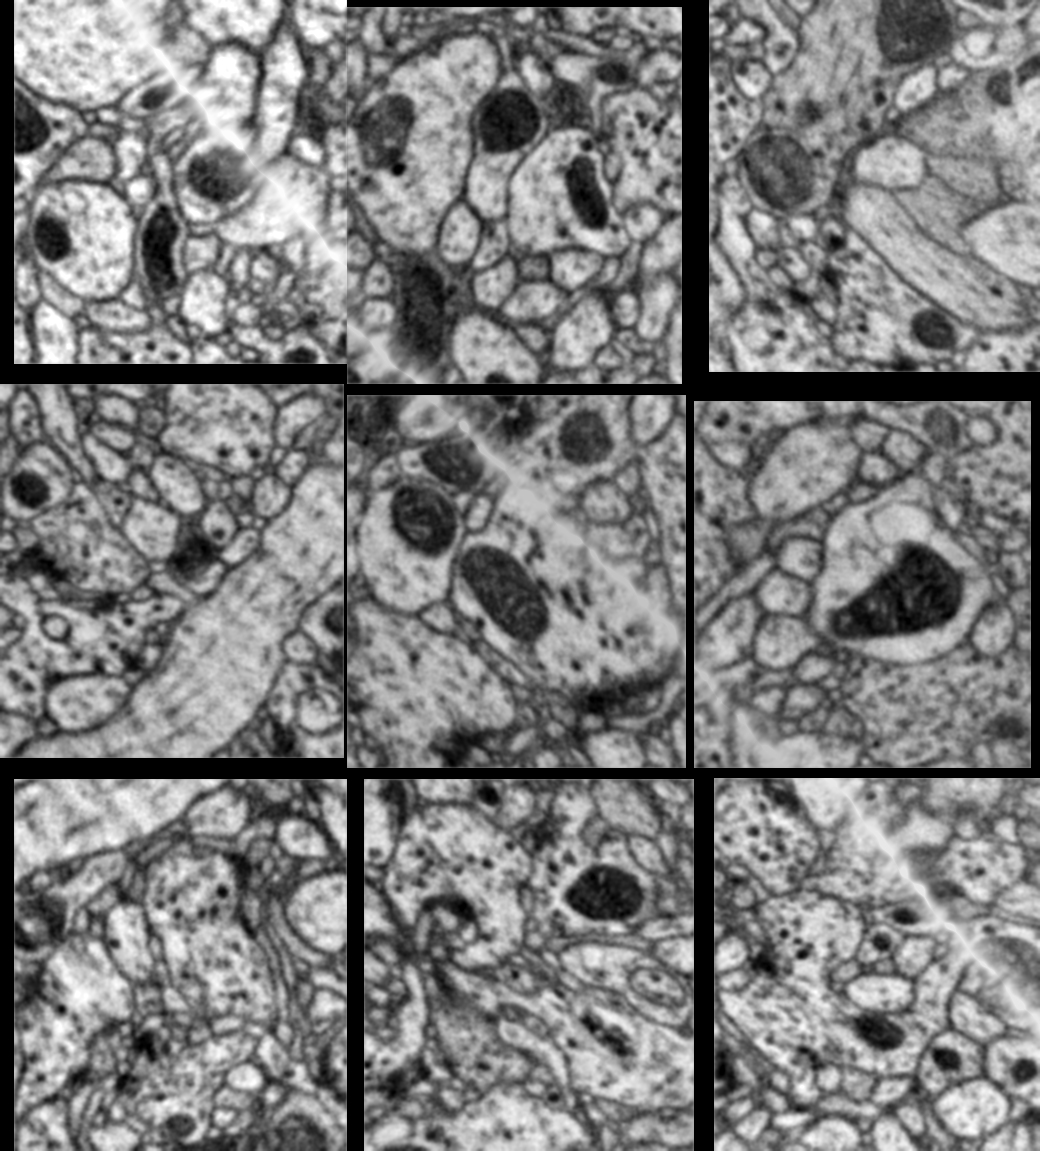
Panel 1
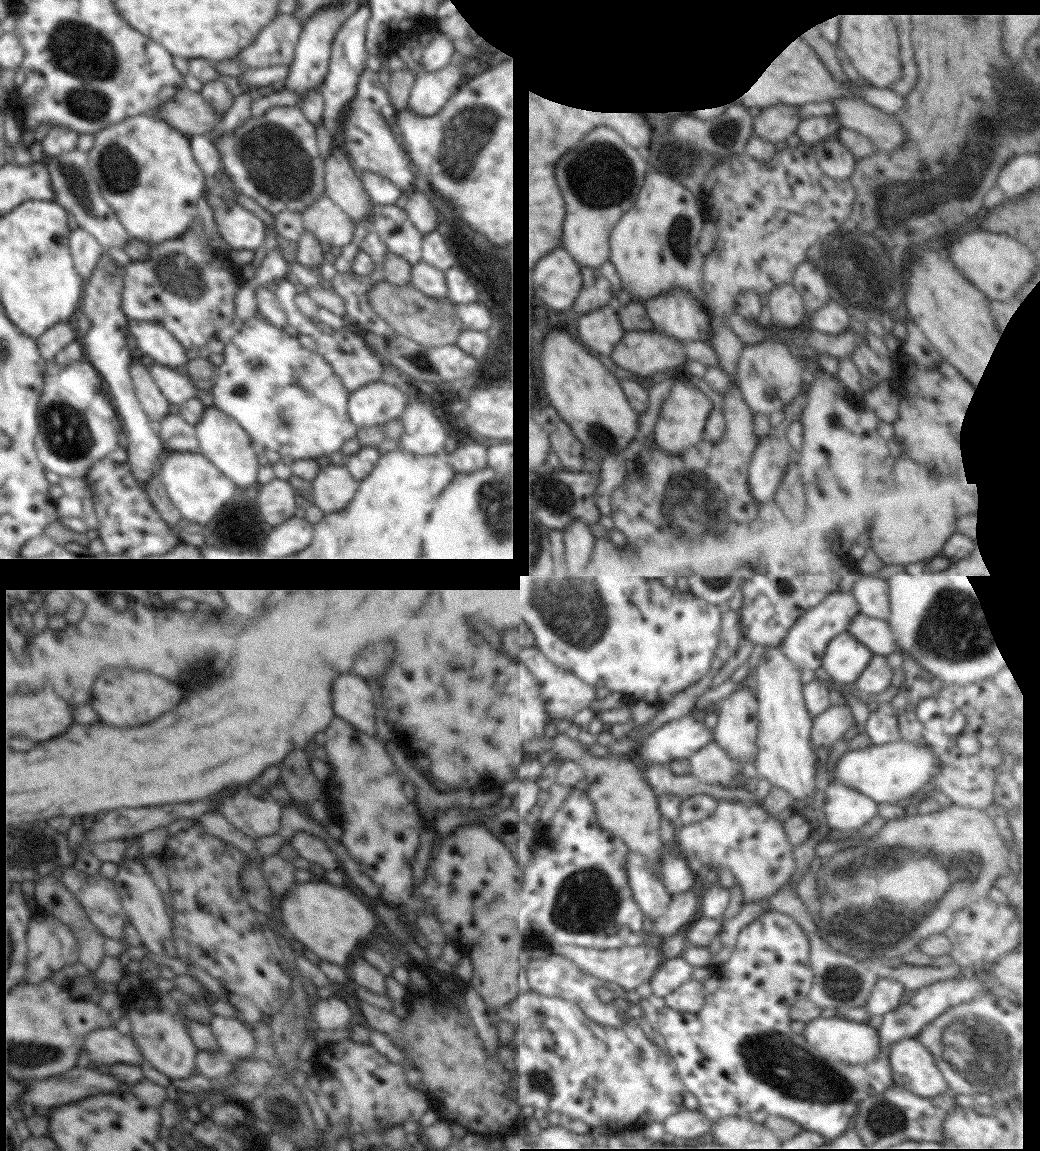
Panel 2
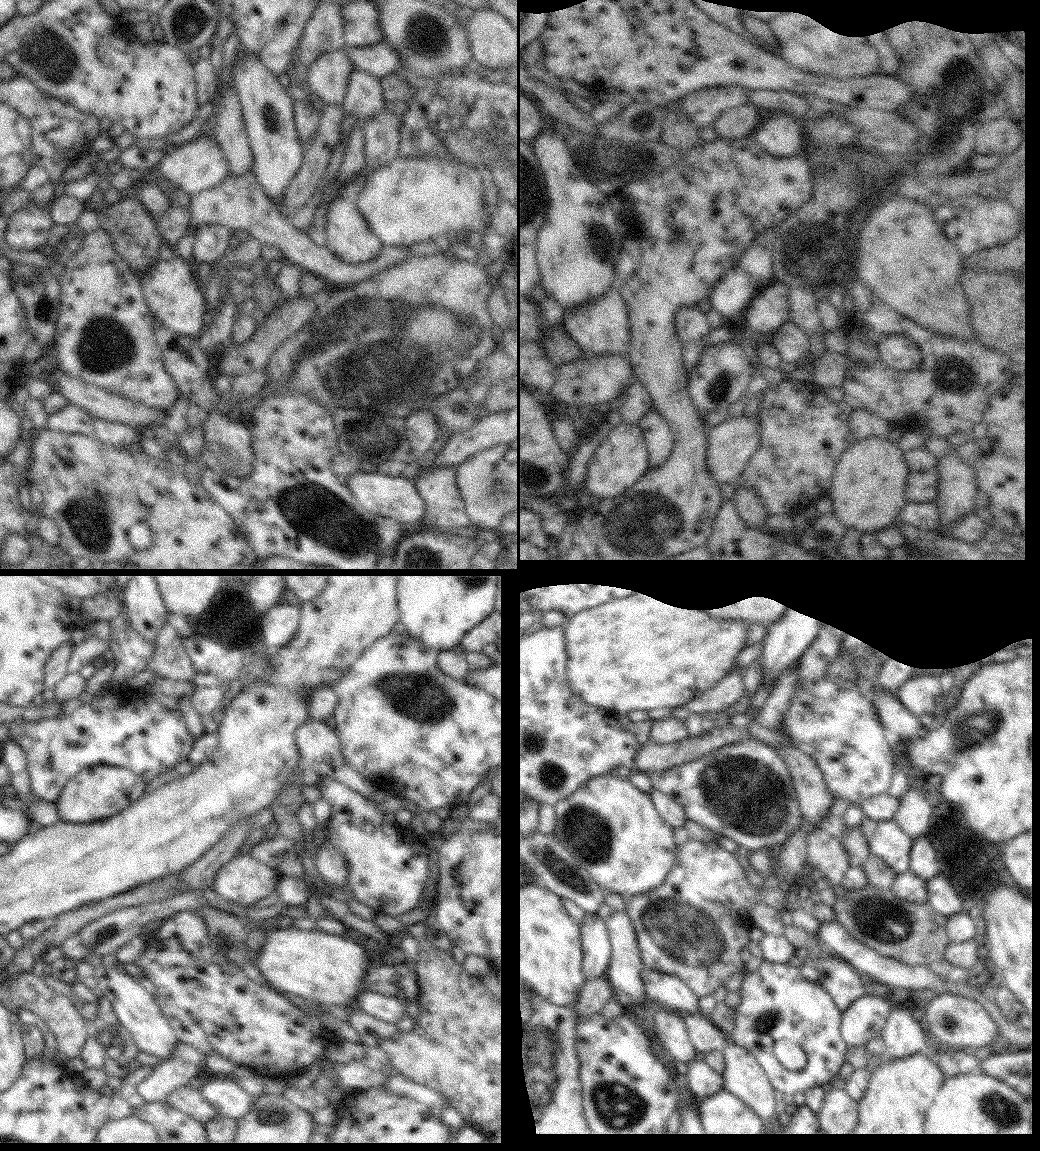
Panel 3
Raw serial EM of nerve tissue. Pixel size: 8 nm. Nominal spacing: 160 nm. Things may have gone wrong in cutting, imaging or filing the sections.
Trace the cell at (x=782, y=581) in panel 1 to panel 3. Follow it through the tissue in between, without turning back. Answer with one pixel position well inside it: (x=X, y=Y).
(x=381, y=60)

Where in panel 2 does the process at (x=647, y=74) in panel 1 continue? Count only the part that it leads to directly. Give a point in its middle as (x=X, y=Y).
(x=776, y=124)

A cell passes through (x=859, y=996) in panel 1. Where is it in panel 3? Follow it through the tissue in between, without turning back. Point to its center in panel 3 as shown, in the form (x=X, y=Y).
(x=396, y=499)

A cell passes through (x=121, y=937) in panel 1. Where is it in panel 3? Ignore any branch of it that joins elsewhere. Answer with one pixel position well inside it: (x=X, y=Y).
(x=136, y=1008)

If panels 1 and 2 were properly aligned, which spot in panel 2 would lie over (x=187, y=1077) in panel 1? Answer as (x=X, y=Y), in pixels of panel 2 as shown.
(x=176, y=1014)

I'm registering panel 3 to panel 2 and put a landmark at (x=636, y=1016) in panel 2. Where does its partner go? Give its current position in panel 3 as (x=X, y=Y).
(x=175, y=468)

